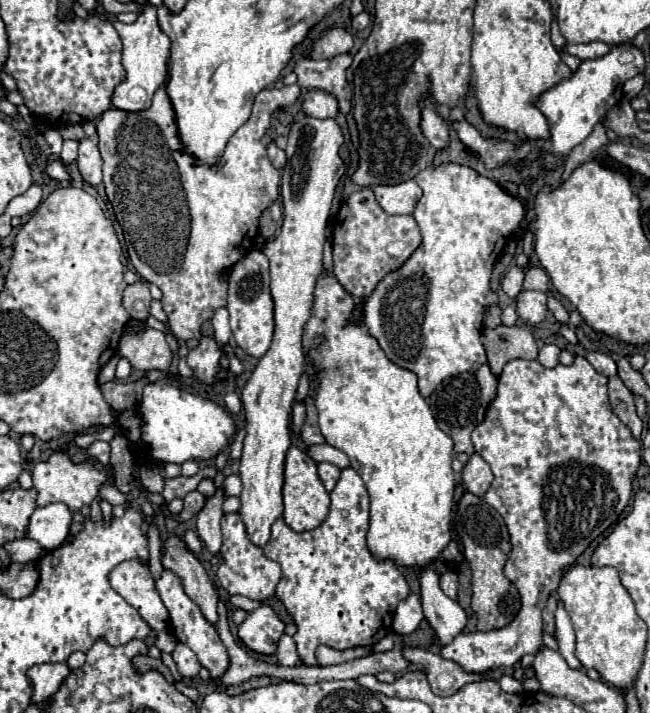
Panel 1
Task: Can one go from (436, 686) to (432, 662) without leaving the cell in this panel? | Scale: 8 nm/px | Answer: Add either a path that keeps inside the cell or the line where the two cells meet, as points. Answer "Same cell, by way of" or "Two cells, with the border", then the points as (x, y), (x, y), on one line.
Same cell, by way of (434, 674)

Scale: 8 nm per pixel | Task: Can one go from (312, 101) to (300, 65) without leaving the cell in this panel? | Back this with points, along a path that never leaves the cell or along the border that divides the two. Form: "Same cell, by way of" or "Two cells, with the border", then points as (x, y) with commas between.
Two cells, with the border (305, 91), (319, 89), (324, 90), (325, 92), (330, 92), (331, 94), (333, 94), (333, 96), (337, 97), (337, 100), (339, 101), (340, 111)

